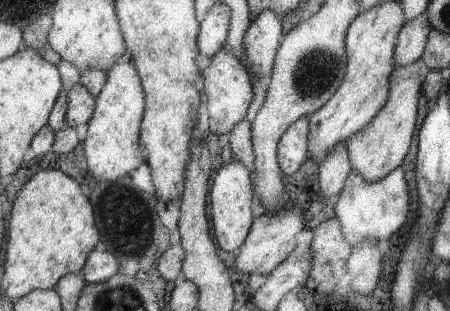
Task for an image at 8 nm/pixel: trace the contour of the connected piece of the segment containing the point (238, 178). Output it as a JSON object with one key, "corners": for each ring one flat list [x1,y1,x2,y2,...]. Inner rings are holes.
{"corners":[[229,163,223,165,215,173,215,181,211,187,211,223,215,231,215,243,227,251,233,253,233,249,243,247,243,239,247,239,247,231,251,231,251,223,255,223,251,215,251,201,255,199,253,187,251,187,251,171,245,169,241,163]]}

